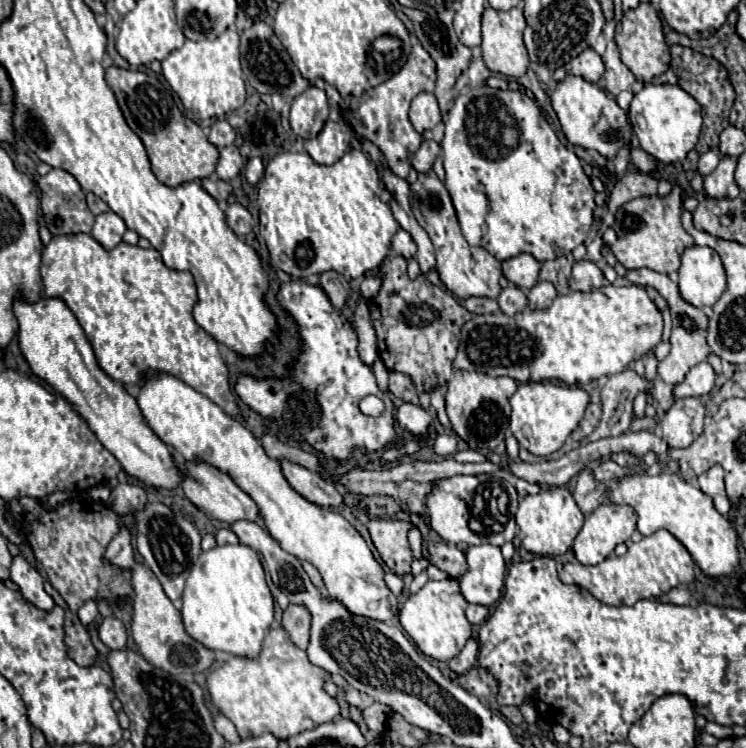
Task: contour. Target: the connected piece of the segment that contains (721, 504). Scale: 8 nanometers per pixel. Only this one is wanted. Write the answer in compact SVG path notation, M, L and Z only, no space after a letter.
M714 465L706 473L702 473L698 477L698 485L706 495L710 495L714 499L714 507L722 515L726 515L730 511L730 501L724 491L724 469L720 469L720 465Z

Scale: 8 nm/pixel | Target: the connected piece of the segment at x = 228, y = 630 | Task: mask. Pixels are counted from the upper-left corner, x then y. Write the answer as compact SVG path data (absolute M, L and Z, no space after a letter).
M240 543L238 545L216 545L210 551L202 551L190 571L182 601L184 601L182 619L184 619L186 633L208 649L226 651L232 655L256 657L260 653L262 639L274 621L274 599L266 585L266 577L264 577L264 569L258 559L258 553Z

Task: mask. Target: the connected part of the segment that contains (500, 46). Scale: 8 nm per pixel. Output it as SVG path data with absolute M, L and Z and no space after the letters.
M486 7L482 15L482 57L490 71L510 75L510 77L522 77L528 69L528 51L522 41L522 31L526 27L522 9L514 7L508 11L496 11L492 7Z

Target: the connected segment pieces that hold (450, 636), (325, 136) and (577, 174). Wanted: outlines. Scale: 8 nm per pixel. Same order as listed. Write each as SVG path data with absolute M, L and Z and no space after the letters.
M458 579L444 581L428 581L420 591L412 593L400 609L400 625L412 637L412 641L420 647L420 651L436 661L450 661L460 653L460 649L470 639L470 623L464 615L468 601L464 601L460 593Z
M326 121L318 137L304 141L304 151L318 165L332 165L346 153L348 143L350 143L348 127L334 121Z
M484 87L484 89L474 89L474 91L470 91L470 93L466 93L466 95L458 95L456 101L454 101L454 107L448 111L448 117L446 117L446 135L444 135L442 149L444 149L446 189L448 189L450 197L452 197L454 207L456 207L462 233L464 233L464 237L466 237L466 241L468 241L470 245L484 247L484 249L486 249L488 253L492 253L498 261L516 257L516 255L520 255L520 253L530 253L534 259L538 259L538 261L542 263L542 261L556 259L556 257L560 257L560 255L570 253L574 247L578 247L580 243L584 243L584 239L588 237L590 227L592 227L592 211L594 211L594 207L596 207L596 203L594 203L594 189L592 189L592 185L590 185L590 177L584 173L580 159L560 143L560 139L556 137L554 129L552 129L552 127L548 125L548 121L542 117L538 105L536 105L526 93L510 91L510 89L502 91L502 89Z

